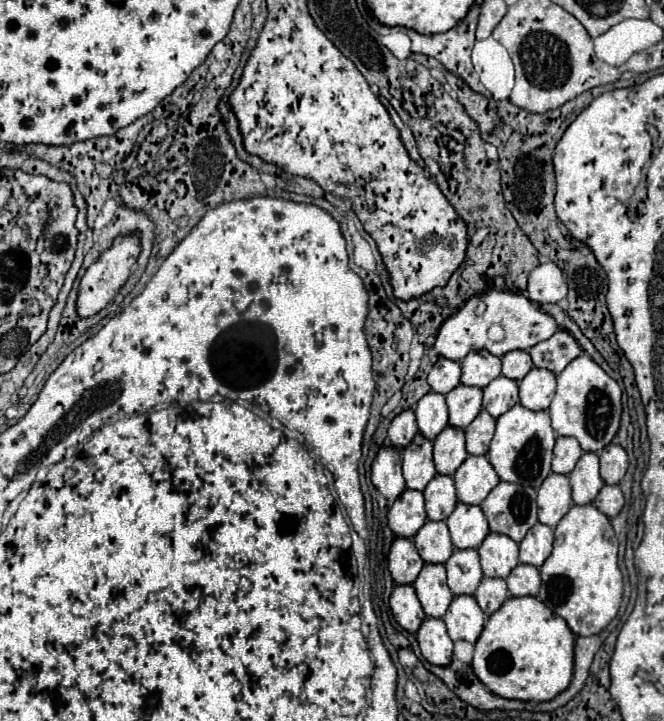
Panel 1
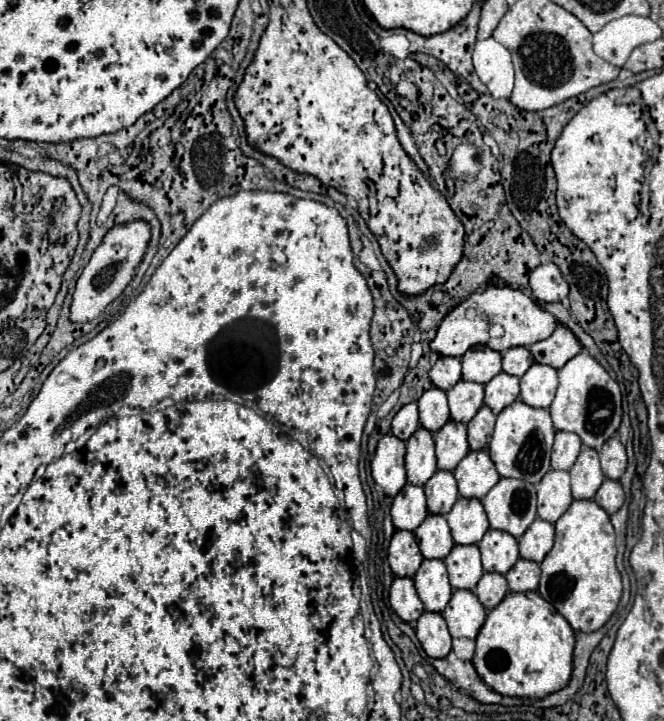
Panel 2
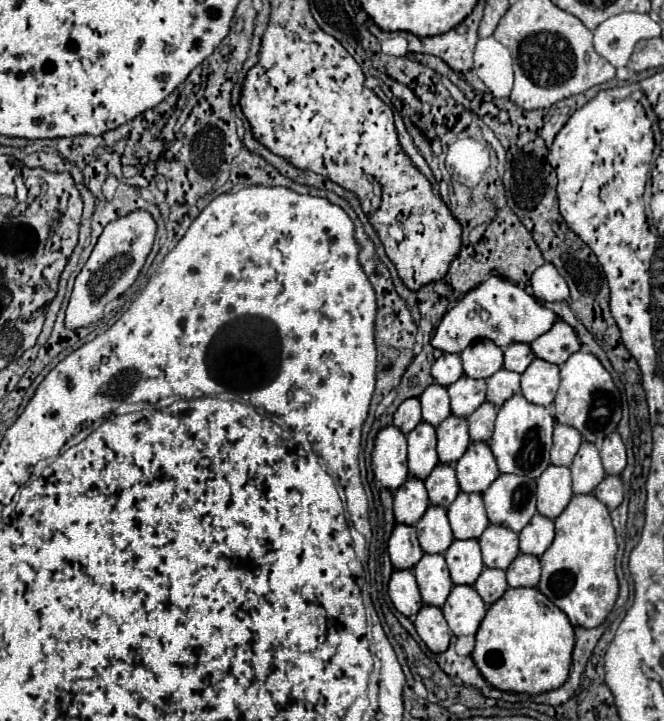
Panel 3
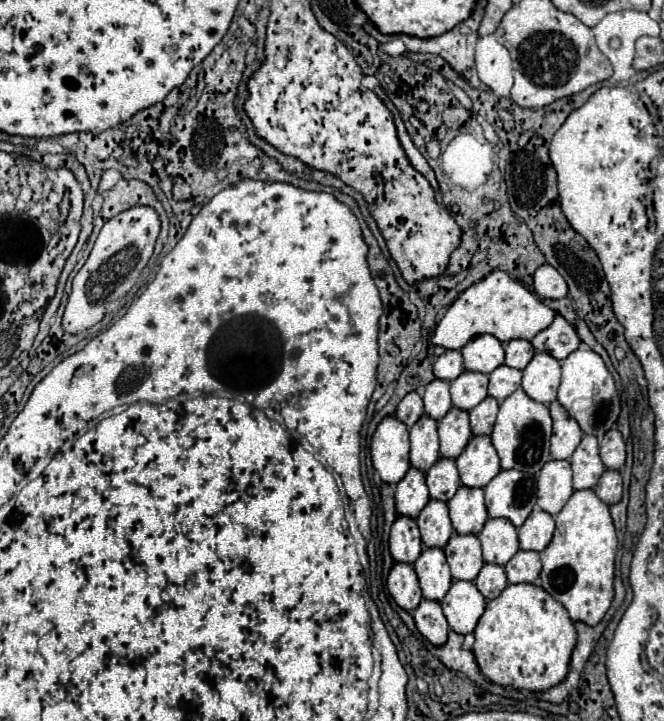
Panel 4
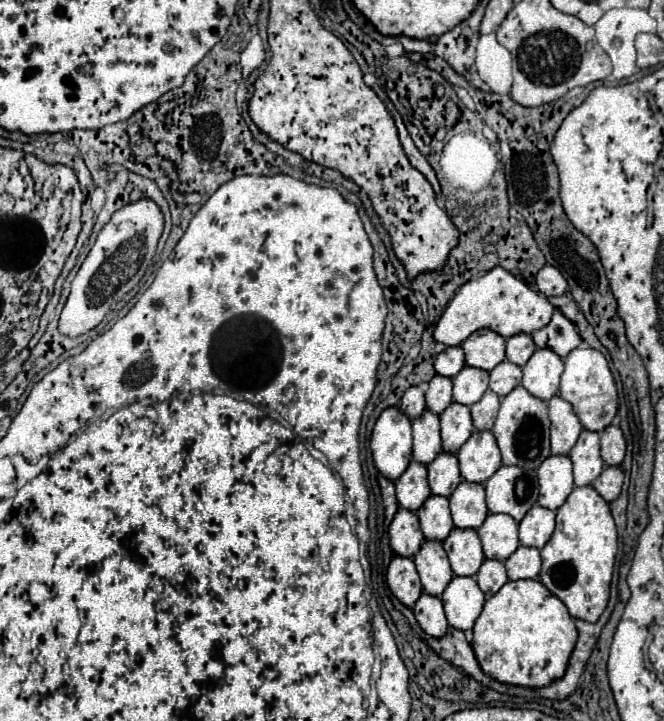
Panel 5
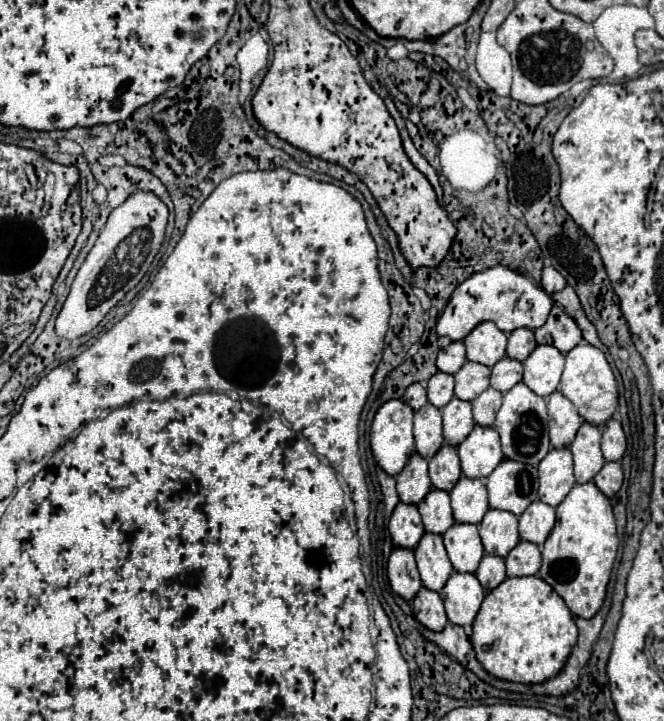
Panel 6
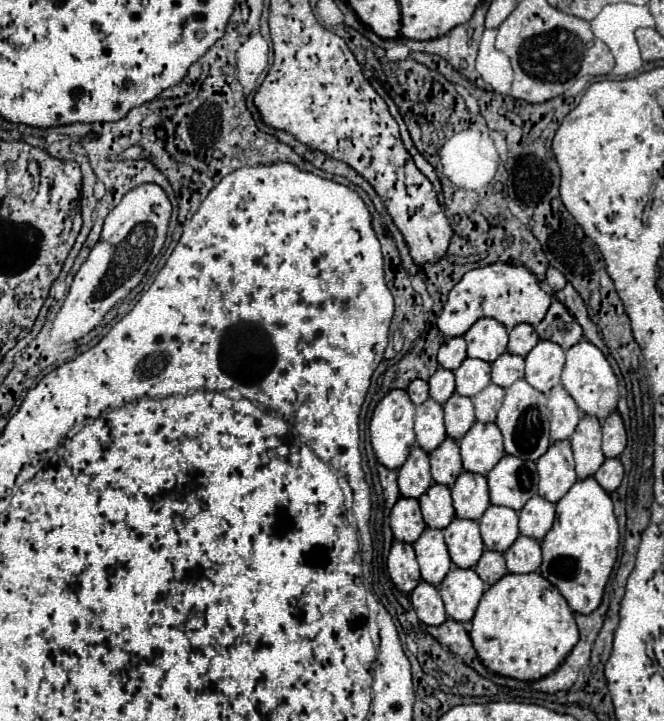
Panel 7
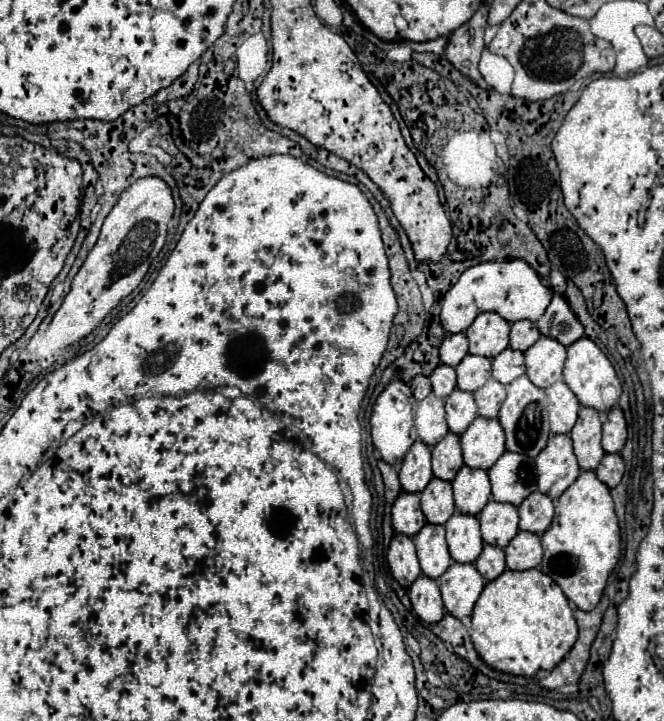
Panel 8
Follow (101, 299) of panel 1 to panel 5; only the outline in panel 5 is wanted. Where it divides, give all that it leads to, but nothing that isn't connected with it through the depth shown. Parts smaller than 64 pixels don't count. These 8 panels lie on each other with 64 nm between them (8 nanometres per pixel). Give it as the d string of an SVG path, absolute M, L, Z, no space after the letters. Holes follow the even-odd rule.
M150 198L130 202L112 214L110 222L98 234L92 250L88 252L84 264L80 266L76 278L72 280L70 296L58 320L60 334L70 338L82 336L104 320L110 306L142 280L146 268L154 258L162 230L164 214L160 206Z

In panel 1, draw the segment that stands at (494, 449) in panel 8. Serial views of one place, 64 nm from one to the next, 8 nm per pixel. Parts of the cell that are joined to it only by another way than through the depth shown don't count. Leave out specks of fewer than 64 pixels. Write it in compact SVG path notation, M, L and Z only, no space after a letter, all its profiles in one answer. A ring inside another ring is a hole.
M482 454L468 456L454 472L454 482L460 502L482 504L484 498L490 494L490 490L500 482L500 478L492 468L492 464L488 462L488 458Z

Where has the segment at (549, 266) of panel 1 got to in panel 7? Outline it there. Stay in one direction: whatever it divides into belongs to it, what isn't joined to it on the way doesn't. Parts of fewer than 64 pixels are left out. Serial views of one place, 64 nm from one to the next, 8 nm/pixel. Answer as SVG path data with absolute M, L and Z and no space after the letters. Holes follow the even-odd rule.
M548 268L548 272L546 272L546 282L550 284L550 288L552 288L554 292L558 292L558 290L562 290L562 288L566 286L566 278L564 278L556 268Z

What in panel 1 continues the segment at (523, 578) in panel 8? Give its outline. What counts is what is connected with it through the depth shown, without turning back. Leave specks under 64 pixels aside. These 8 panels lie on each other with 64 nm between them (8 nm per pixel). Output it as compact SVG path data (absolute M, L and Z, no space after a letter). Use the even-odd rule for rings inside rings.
M510 596L486 622L474 650L472 668L480 682L502 698L552 700L568 688L574 672L574 634L536 596Z

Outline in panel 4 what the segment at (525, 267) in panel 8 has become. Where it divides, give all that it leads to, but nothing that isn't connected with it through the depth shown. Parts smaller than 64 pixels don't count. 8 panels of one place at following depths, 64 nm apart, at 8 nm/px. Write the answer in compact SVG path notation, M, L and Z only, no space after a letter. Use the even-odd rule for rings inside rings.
M494 270L480 282L468 286L452 302L452 306L446 310L444 318L438 322L432 334L432 344L444 346L446 350L460 350L470 338L478 334L492 334L500 342L508 342L512 338L532 340L536 332L542 332L544 328L548 328L548 324L552 324L554 314L556 312L548 308L540 296L524 288L506 272Z

